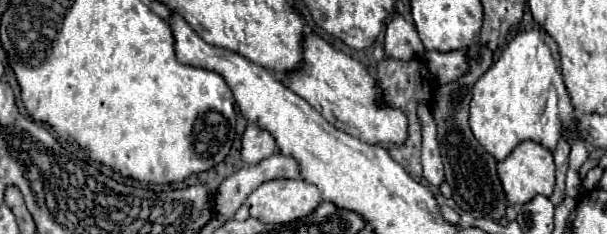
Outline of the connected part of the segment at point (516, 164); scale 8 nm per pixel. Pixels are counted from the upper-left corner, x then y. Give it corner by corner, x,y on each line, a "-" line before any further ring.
522,141
504,161
498,163
498,177
502,181
502,187
506,191
508,201
514,203
528,203
534,195
546,195
550,197
554,191
554,157
552,151
542,147
534,141

